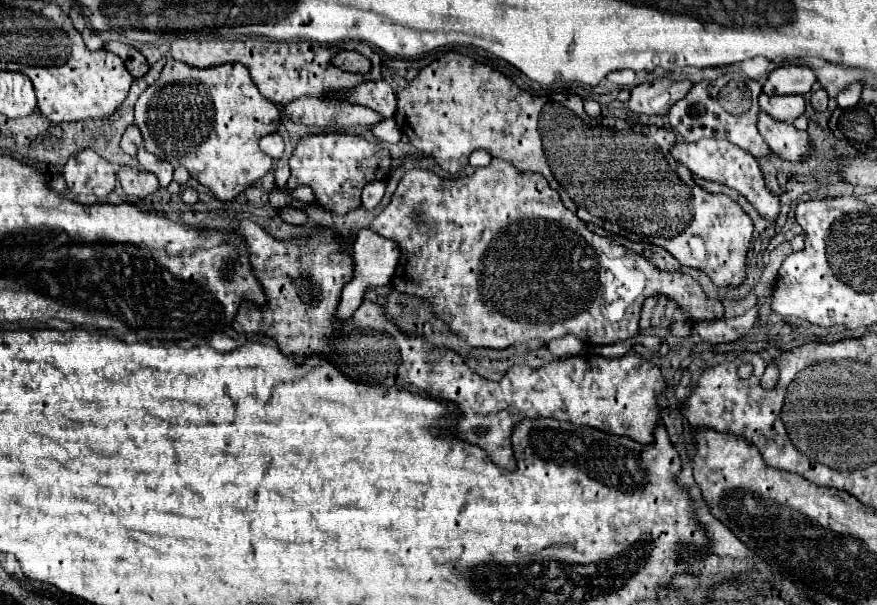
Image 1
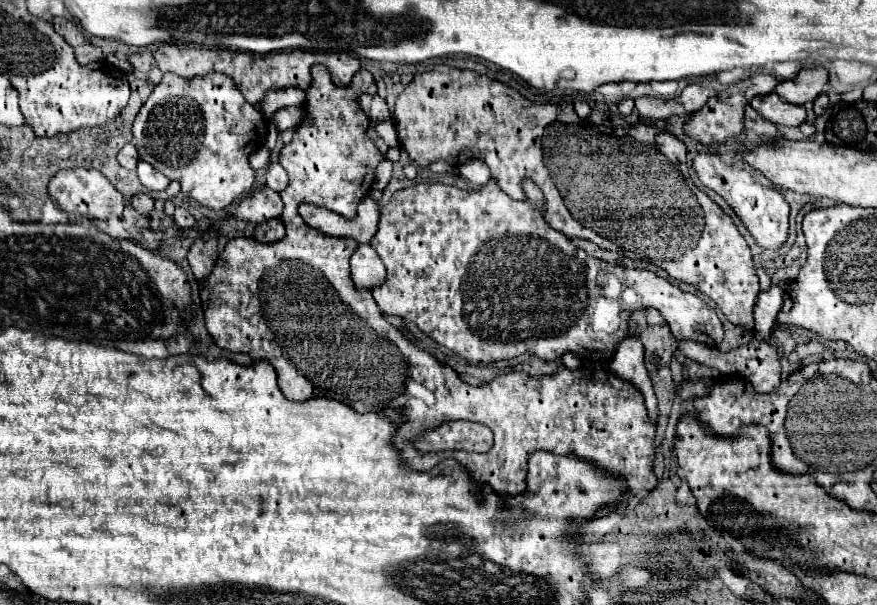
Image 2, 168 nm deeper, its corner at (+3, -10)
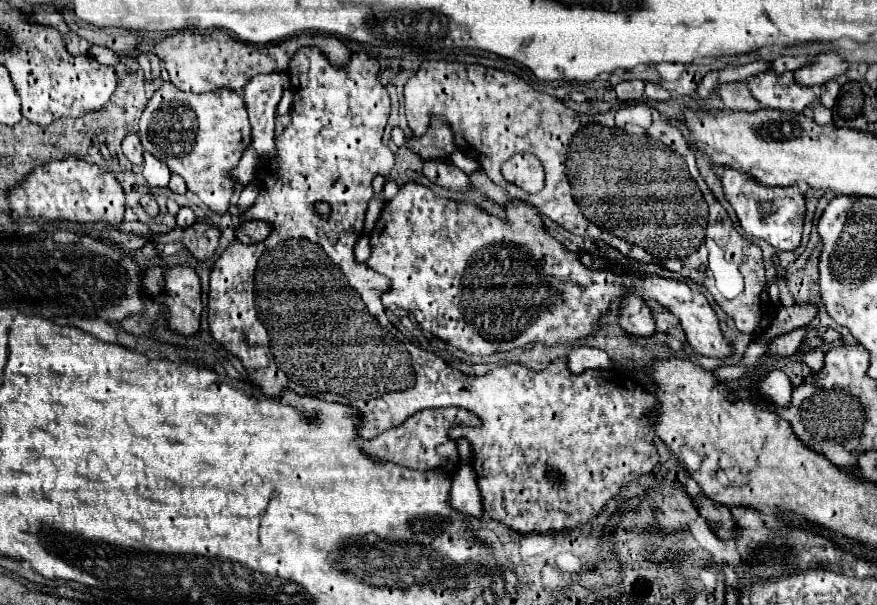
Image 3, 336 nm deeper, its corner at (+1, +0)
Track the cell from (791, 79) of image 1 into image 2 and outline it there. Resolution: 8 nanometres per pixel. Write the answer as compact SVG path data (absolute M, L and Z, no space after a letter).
M806 68L800 70L796 78L782 80L776 86L776 92L792 104L806 104L814 100L818 94L824 92L828 84L828 70L826 68Z

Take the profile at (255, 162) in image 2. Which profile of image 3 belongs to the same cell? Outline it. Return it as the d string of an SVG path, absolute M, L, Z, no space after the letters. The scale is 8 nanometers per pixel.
M248 148L242 156L242 160L238 162L238 166L232 170L232 176L242 184L250 184L254 180L254 172L256 172L256 164L258 164L258 156L254 148Z

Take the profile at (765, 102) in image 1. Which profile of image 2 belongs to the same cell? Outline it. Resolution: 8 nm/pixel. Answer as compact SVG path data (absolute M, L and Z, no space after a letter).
M770 92L768 96L758 96L750 100L750 106L760 112L766 120L780 126L800 126L806 120L806 108L788 104L782 100L776 92Z

